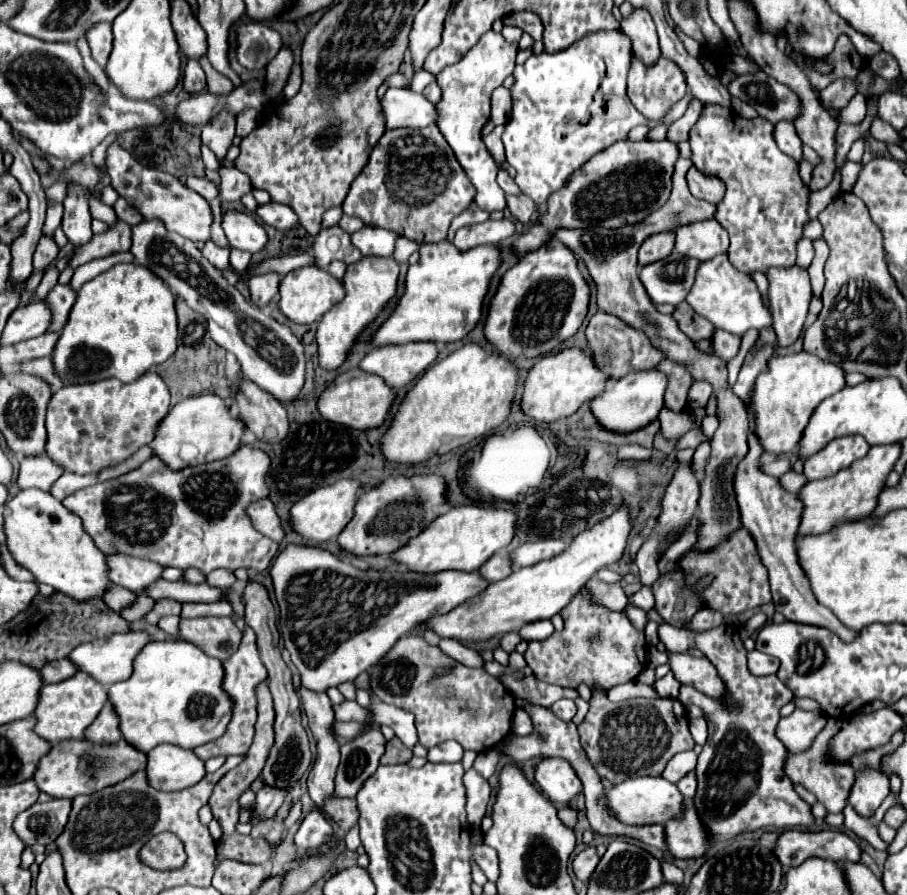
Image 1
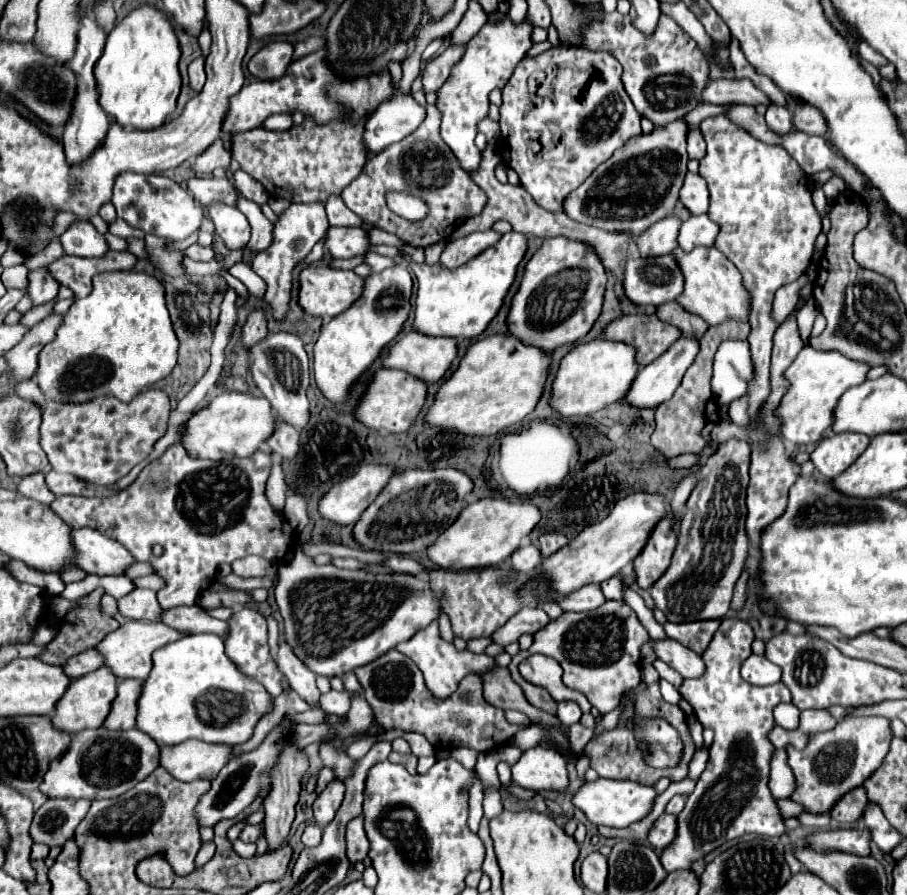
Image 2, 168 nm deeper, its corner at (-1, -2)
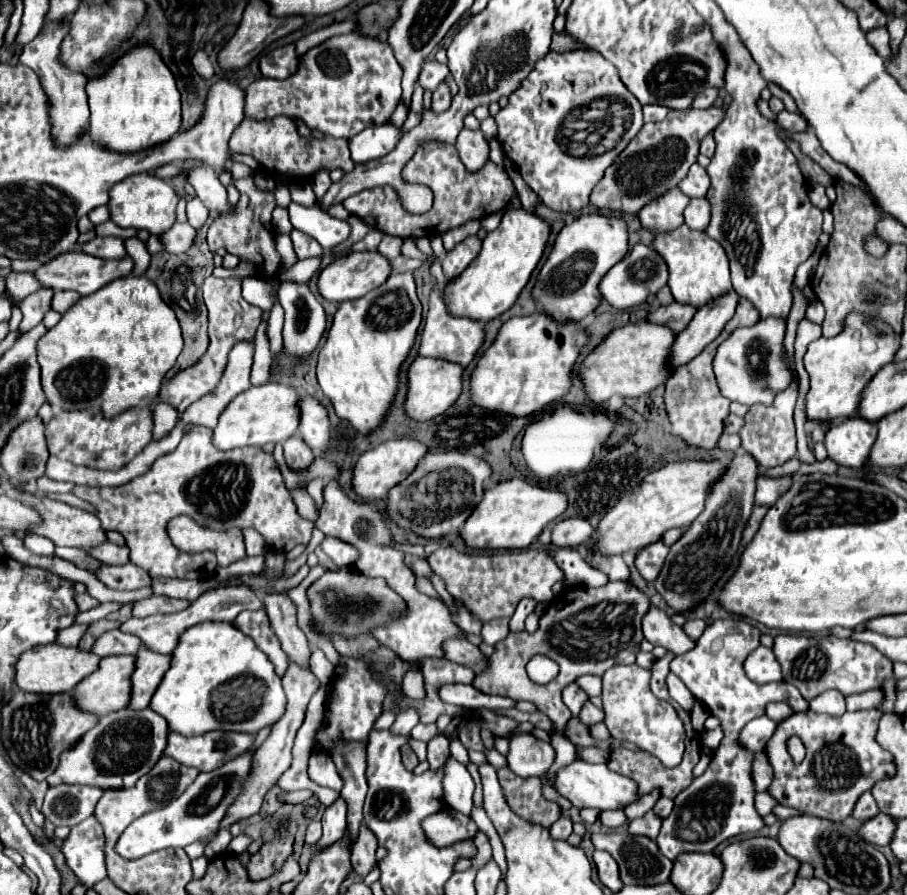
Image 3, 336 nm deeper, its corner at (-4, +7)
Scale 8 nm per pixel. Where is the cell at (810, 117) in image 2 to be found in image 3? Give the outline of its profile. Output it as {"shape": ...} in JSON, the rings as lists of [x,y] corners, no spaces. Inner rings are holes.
{"shape":[[[782,111],[782,113],[778,113],[776,123],[780,123],[780,127],[784,127],[784,131],[806,131],[808,129],[808,123],[800,113]]]}

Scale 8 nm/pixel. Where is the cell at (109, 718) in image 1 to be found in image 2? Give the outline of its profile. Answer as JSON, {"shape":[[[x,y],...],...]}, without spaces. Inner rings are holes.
{"shape":[[[123,680],[117,688],[117,696],[111,704],[111,712],[105,718],[105,728],[109,730],[129,730],[135,726],[137,696],[141,692],[141,680]]]}

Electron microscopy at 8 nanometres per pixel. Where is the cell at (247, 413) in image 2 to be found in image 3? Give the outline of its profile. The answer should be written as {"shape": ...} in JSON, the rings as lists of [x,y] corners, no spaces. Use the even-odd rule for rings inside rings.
{"shape":[[[266,383],[262,387],[250,387],[240,393],[220,415],[214,429],[214,445],[218,449],[234,449],[244,445],[262,447],[264,443],[284,443],[298,433],[300,423],[300,393],[294,387],[280,383]]]}

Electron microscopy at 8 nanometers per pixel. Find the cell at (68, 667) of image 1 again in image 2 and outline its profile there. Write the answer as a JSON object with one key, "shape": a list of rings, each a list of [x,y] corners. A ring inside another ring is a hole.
{"shape":[[[93,648],[93,650],[87,650],[87,652],[81,652],[77,656],[73,656],[69,662],[65,662],[61,668],[67,676],[73,676],[73,680],[97,670],[99,666],[103,666],[103,658],[101,654]]]}

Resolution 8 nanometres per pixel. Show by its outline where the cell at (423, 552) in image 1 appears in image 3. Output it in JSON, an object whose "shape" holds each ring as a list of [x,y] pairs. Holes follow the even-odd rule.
{"shape":[[[508,479],[484,493],[480,505],[460,529],[460,535],[470,549],[526,549],[550,521],[566,511],[566,507],[568,497],[562,491],[542,489],[526,479]]]}

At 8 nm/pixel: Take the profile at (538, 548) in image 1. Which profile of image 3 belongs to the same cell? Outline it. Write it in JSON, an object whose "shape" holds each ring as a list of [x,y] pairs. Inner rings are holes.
{"shape":[[[570,517],[556,523],[552,533],[552,545],[556,547],[580,547],[586,545],[594,535],[594,527],[586,519]]]}

